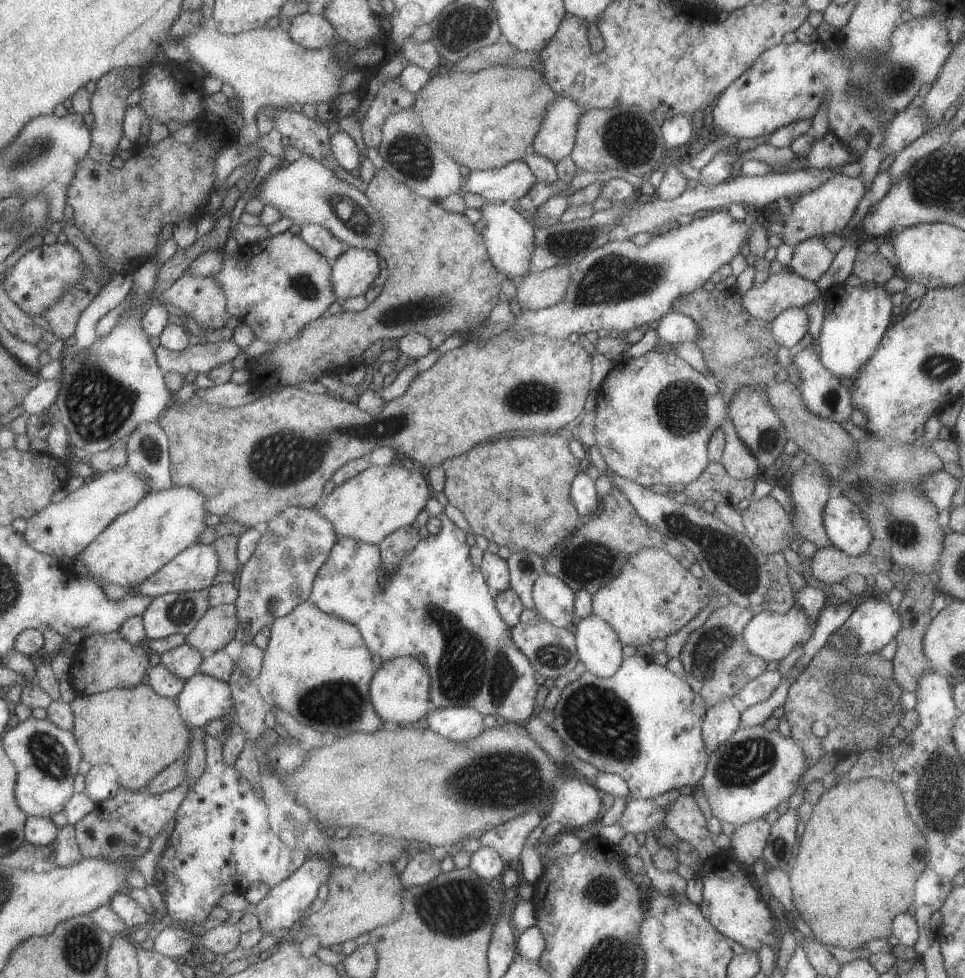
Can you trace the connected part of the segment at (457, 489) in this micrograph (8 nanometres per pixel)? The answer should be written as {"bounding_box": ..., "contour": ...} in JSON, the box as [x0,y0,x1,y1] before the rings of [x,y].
{"bounding_box":[444,432,579,558],"contour":[[[531,432],[519,438],[499,438],[495,442],[473,445],[463,454],[444,460],[444,489],[449,505],[455,506],[465,517],[467,529],[480,534],[489,542],[505,547],[511,553],[527,551],[547,558],[573,534],[579,513],[568,498],[570,482],[578,471],[578,460],[569,451],[567,438],[551,432]]]}

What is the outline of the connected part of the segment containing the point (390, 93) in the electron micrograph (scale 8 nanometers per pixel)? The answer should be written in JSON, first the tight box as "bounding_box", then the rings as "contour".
{"bounding_box":[361,78,416,148],"contour":[[[393,78],[379,88],[365,114],[361,115],[361,133],[366,147],[377,148],[380,143],[380,128],[390,114],[414,104],[416,95],[408,93]]]}

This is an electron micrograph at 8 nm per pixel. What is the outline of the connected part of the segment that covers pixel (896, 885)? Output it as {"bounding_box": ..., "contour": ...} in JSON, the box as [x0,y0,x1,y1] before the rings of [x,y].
{"bounding_box":[788,777,928,951],"contour":[[[845,777],[839,778],[837,783],[823,791],[818,801],[812,806],[810,817],[804,825],[805,828],[800,838],[795,861],[791,866],[791,871],[788,872],[791,900],[795,908],[795,914],[798,914],[804,920],[804,923],[814,934],[815,939],[822,945],[830,944],[848,951],[863,946],[873,938],[887,939],[891,936],[893,917],[899,913],[905,913],[907,908],[913,904],[914,882],[919,878],[928,861],[926,840],[923,838],[922,832],[911,820],[899,789],[894,784],[873,777],[862,778],[858,781],[851,781]]]}

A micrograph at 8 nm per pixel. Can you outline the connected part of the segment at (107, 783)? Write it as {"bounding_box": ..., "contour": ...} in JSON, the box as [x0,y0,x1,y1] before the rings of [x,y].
{"bounding_box":[82,766,119,803],"contour":[[[92,766],[84,775],[84,789],[82,792],[89,800],[98,803],[113,798],[119,792],[119,786],[118,774],[112,766]]]}

